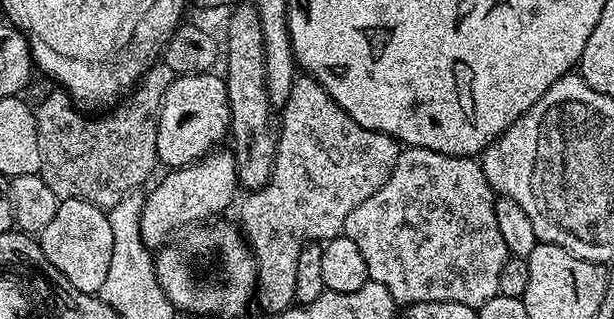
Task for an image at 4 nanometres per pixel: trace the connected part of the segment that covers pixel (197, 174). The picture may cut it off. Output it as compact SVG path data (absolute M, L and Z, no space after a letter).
M215 148L197 162L171 169L155 184L154 191L145 195L146 203L140 216L140 236L144 244L147 248L161 248L179 232L221 215L218 213L229 208L237 190L240 190L238 169L234 151L229 148Z

